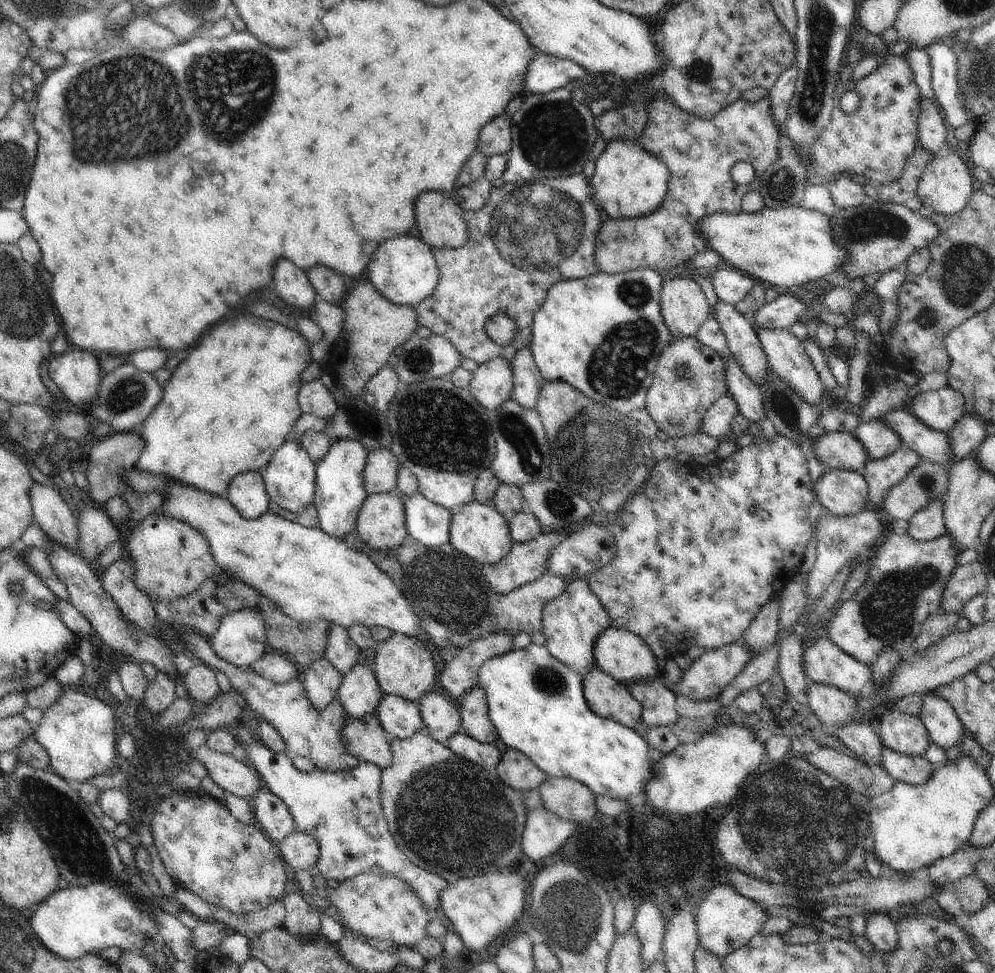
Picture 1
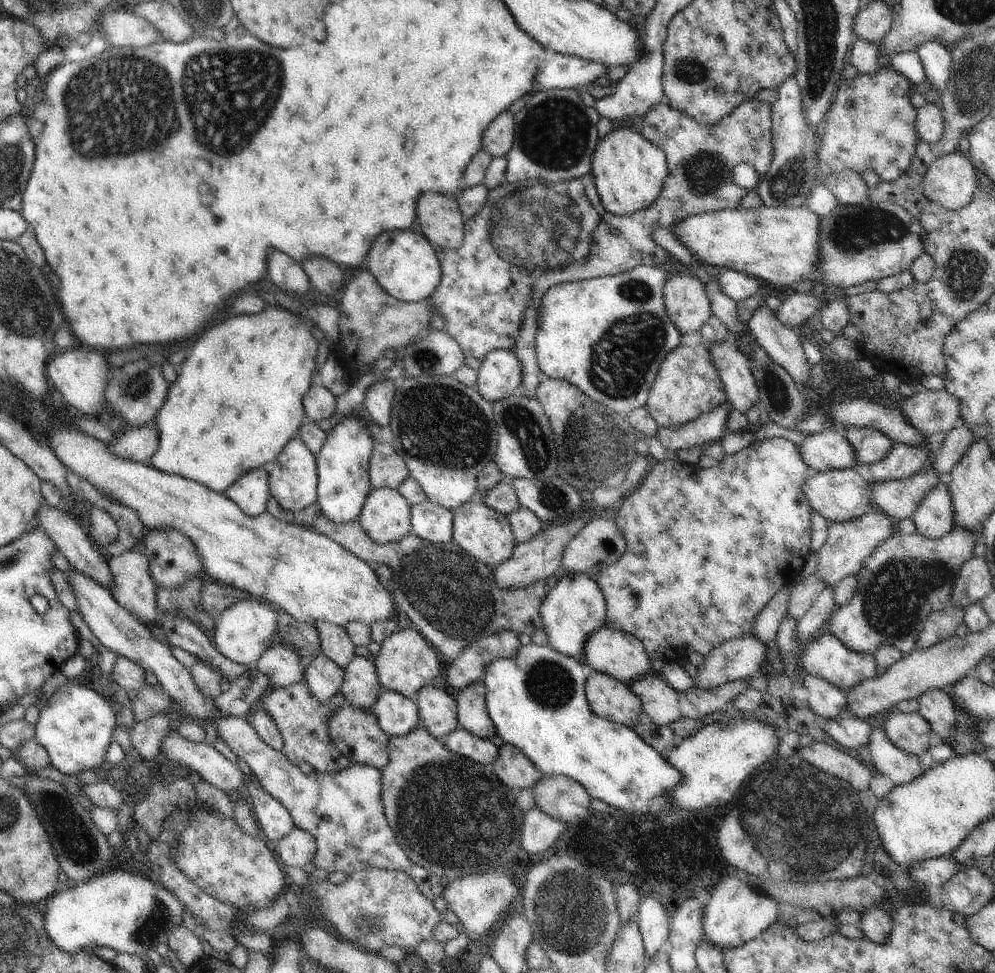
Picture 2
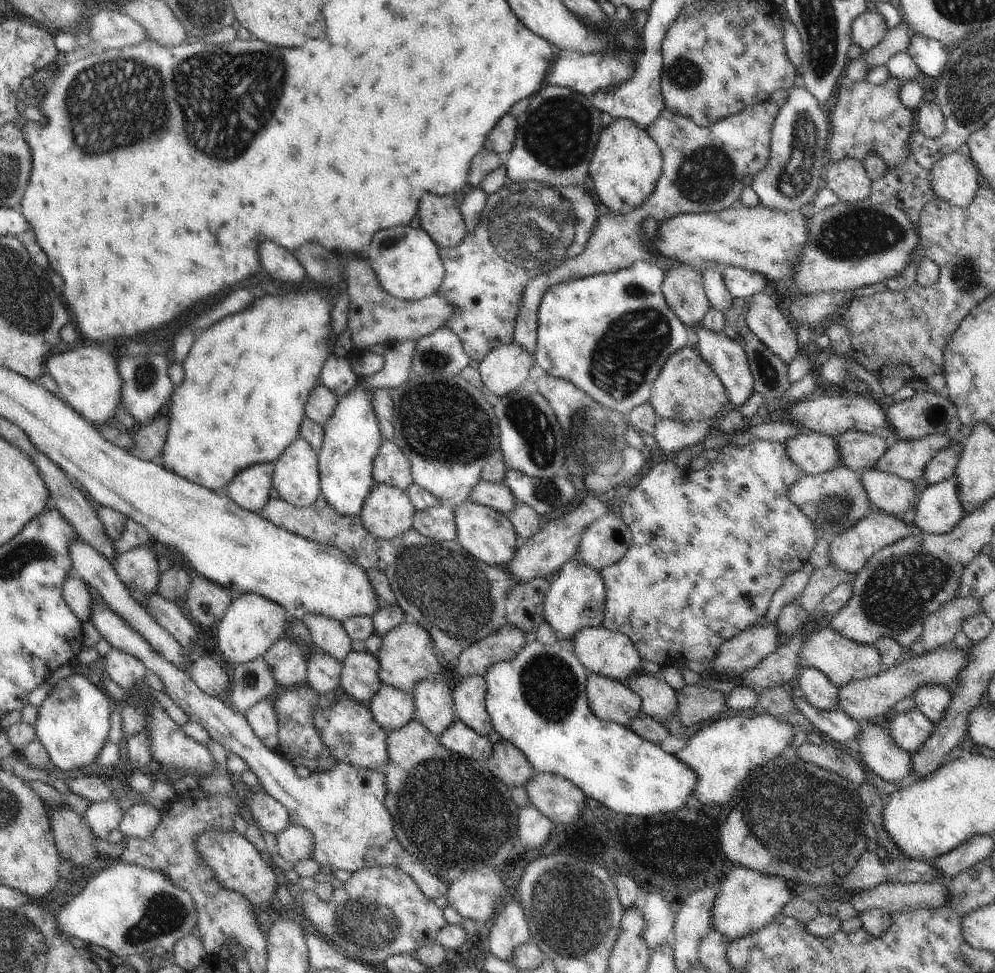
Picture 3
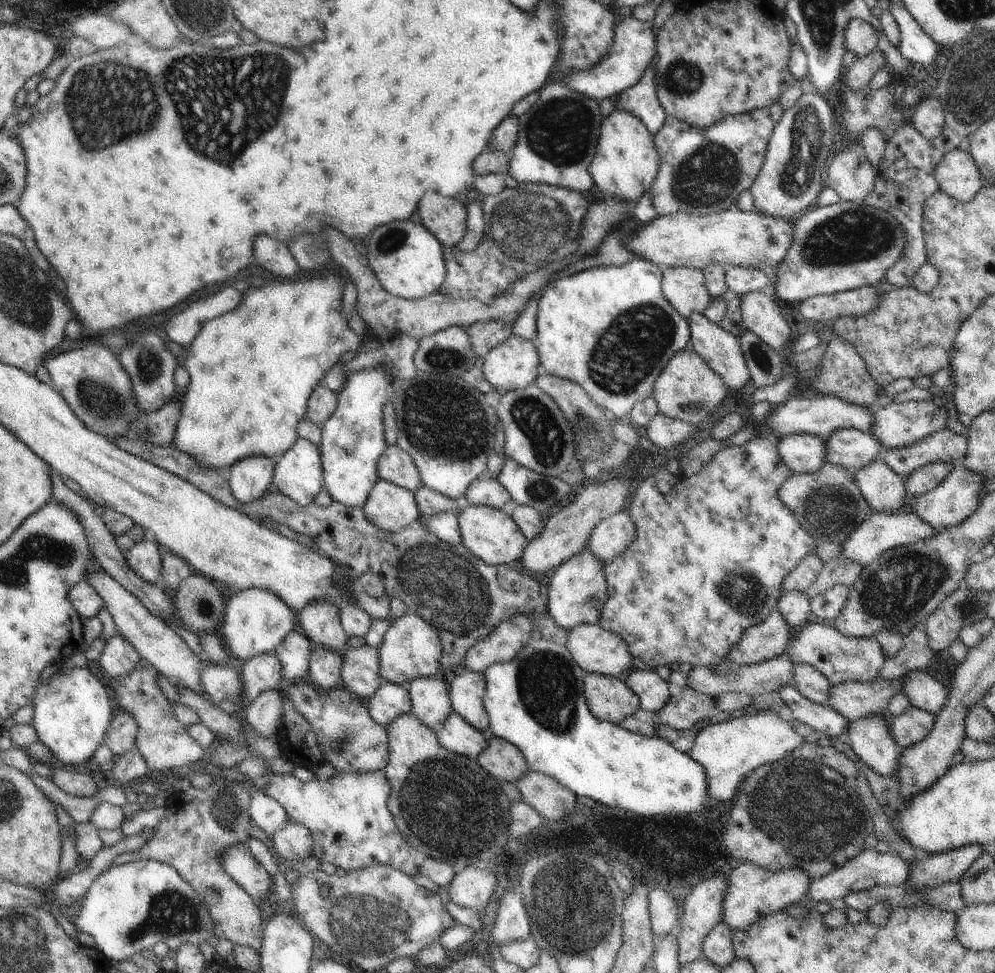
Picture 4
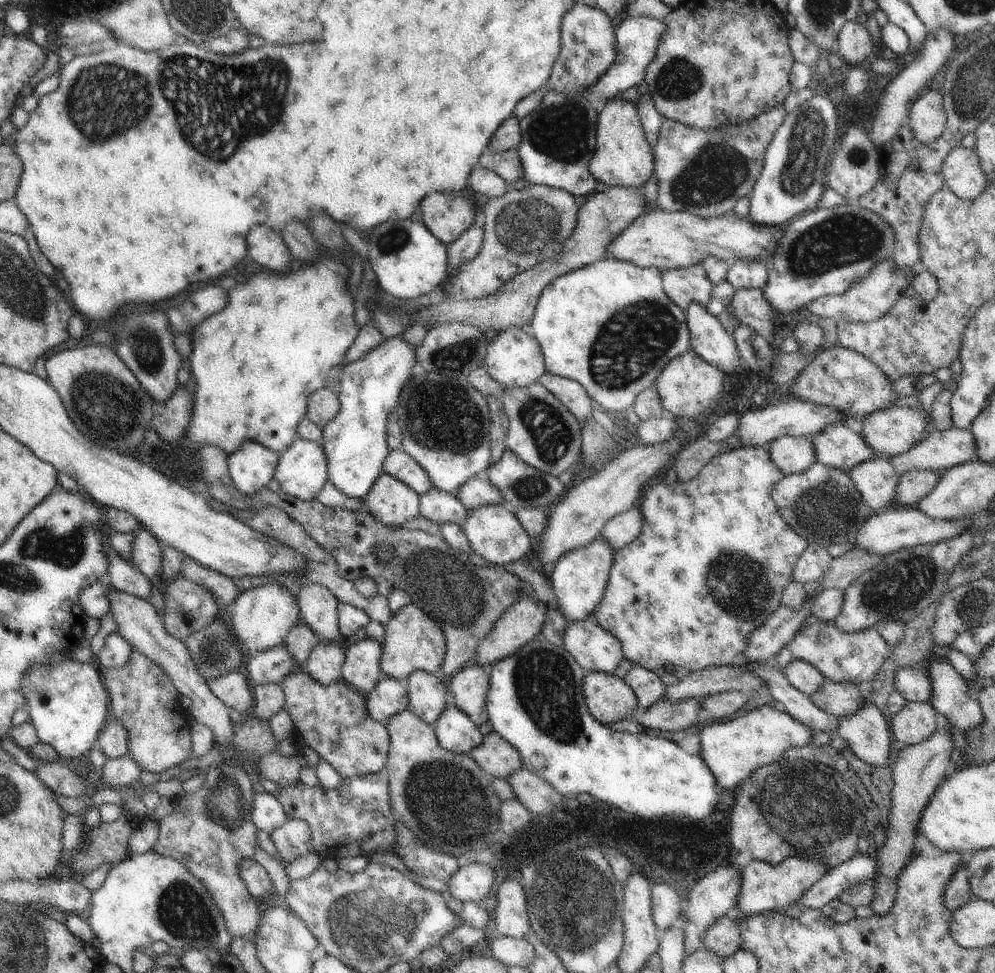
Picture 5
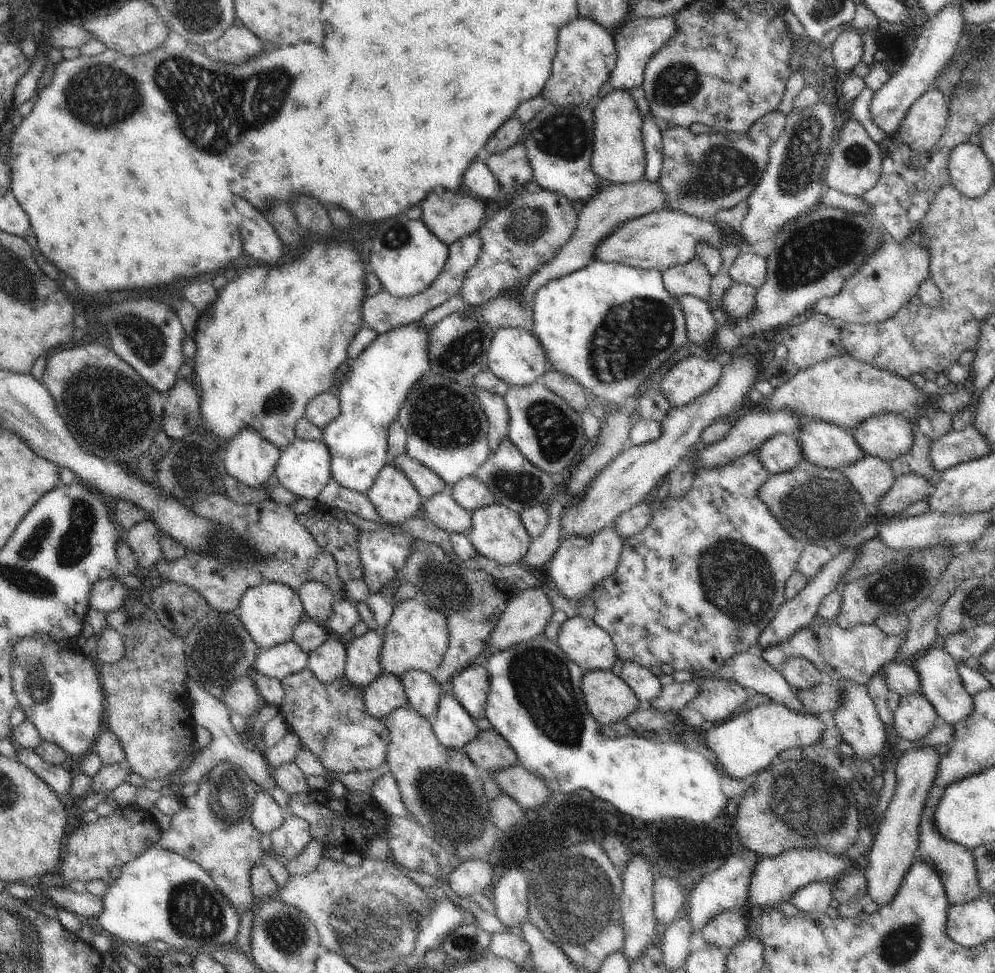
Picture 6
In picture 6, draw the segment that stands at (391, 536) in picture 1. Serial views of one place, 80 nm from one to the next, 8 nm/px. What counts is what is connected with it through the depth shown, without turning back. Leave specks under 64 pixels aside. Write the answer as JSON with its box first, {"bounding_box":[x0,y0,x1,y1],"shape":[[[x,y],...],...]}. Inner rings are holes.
{"bounding_box":[364,464,423,524],"shape":[[[387,464],[364,496],[370,500],[381,521],[397,524],[417,514],[423,504],[418,490],[402,470]]]}

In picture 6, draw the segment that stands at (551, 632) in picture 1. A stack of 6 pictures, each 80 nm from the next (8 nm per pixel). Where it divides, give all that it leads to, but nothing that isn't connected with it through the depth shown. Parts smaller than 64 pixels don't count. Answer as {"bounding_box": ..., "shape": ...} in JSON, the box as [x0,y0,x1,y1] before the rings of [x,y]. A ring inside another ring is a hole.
{"bounding_box":[545,525,625,602],"shape":[[[614,525],[602,528],[596,536],[570,536],[560,544],[545,571],[551,586],[558,588],[564,598],[577,602],[585,596],[592,596],[594,588],[606,580],[618,567],[625,540]]]}

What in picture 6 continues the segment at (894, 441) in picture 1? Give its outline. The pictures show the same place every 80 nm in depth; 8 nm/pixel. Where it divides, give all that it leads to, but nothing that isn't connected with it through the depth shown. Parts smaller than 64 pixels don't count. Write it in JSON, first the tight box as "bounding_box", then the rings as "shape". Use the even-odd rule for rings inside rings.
{"bounding_box":[796,420,866,469],"shape":[[[807,420],[804,426],[800,426],[800,434],[796,438],[800,442],[800,448],[804,450],[805,461],[828,469],[846,468],[866,456],[852,434],[848,434],[844,428],[830,422]]]}

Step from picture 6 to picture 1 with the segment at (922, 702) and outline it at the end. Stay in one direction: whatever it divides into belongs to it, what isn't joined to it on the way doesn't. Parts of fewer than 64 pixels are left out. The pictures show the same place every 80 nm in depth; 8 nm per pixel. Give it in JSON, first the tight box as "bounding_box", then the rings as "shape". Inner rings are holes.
{"bounding_box":[880,708,931,757],"shape":[[[893,708],[882,717],[880,730],[883,746],[902,754],[924,757],[931,744],[926,726],[919,716],[904,714]]]}

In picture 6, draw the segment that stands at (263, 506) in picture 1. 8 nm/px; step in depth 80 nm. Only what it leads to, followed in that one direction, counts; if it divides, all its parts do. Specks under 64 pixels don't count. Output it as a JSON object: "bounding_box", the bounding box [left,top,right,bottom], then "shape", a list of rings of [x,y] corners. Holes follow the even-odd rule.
{"bounding_box":[224,428,282,490],"shape":[[[254,428],[240,430],[225,448],[224,467],[239,485],[256,490],[265,487],[275,472],[282,450],[270,444]]]}

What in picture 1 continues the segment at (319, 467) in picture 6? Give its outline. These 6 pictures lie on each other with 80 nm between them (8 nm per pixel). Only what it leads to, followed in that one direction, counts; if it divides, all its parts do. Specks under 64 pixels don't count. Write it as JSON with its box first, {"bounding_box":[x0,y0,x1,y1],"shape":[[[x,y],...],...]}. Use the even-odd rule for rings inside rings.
{"bounding_box":[262,440,315,518],"shape":[[[287,440],[262,470],[268,496],[280,506],[281,513],[295,518],[313,503],[315,497],[315,464],[298,440]]]}

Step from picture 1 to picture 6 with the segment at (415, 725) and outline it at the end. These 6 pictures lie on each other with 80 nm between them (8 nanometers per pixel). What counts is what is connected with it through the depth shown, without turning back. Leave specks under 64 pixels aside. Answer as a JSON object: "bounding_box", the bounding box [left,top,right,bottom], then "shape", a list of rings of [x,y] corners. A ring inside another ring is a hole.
{"bounding_box":[364,671,407,719],"shape":[[[385,671],[364,690],[364,699],[368,714],[378,719],[385,719],[394,710],[407,706],[402,682]]]}

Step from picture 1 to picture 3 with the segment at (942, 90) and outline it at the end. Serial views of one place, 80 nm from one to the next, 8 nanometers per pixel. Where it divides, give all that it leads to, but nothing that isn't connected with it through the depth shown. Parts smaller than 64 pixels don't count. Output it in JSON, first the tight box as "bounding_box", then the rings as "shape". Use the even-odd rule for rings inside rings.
{"bounding_box":[905,33,949,80],"shape":[[[914,33],[905,51],[916,62],[921,72],[939,80],[949,57],[949,50],[941,42]]]}

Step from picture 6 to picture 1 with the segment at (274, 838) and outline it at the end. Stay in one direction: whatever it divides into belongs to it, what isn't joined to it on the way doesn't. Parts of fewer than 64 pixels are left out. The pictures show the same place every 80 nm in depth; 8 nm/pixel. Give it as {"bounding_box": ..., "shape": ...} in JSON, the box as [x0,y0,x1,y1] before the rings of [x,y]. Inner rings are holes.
{"bounding_box":[278,829,320,870],"shape":[[[296,829],[278,844],[281,857],[294,870],[309,870],[316,864],[320,851],[318,841],[311,835]]]}

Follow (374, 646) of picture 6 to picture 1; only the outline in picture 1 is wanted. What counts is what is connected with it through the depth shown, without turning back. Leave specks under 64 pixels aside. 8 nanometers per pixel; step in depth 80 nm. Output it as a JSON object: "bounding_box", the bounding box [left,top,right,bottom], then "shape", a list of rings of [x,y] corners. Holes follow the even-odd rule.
{"bounding_box":[337,663,384,718],"shape":[[[359,663],[345,674],[337,692],[346,714],[352,718],[375,712],[383,696],[384,692],[373,671]]]}

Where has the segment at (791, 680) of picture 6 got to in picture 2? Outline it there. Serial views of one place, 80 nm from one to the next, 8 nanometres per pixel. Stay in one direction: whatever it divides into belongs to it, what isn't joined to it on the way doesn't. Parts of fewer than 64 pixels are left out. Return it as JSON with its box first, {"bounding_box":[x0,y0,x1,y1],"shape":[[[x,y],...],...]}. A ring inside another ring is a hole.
{"bounding_box":[800,673,847,720],"shape":[[[803,673],[800,681],[808,690],[807,706],[818,716],[828,720],[847,712],[845,691],[814,673]]]}

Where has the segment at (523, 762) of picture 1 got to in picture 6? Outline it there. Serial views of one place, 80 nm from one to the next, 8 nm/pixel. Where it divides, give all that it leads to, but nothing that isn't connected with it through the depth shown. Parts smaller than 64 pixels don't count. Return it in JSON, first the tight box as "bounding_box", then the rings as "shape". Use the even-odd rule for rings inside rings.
{"bounding_box":[463,728,519,774],"shape":[[[492,728],[480,731],[463,750],[472,762],[488,773],[494,774],[519,764],[514,748]]]}

